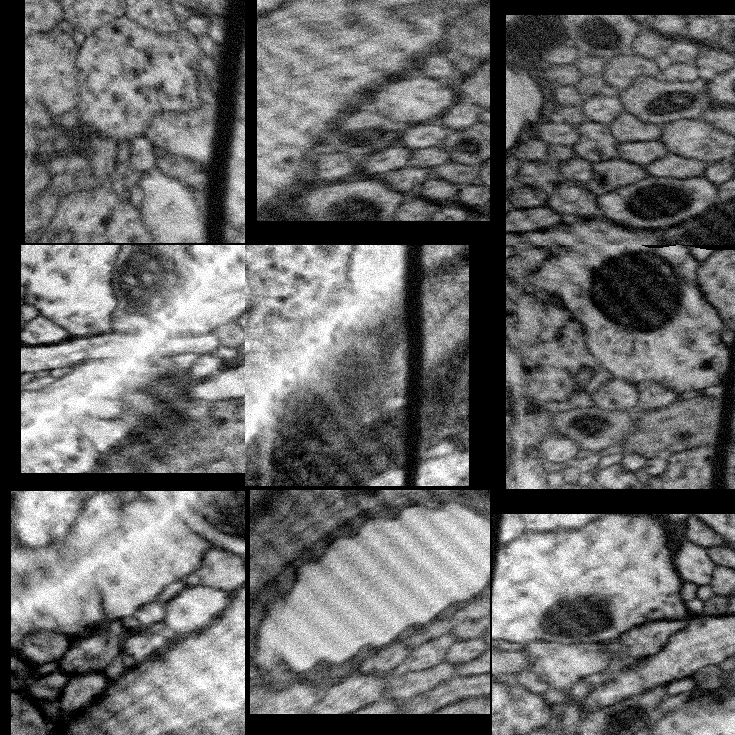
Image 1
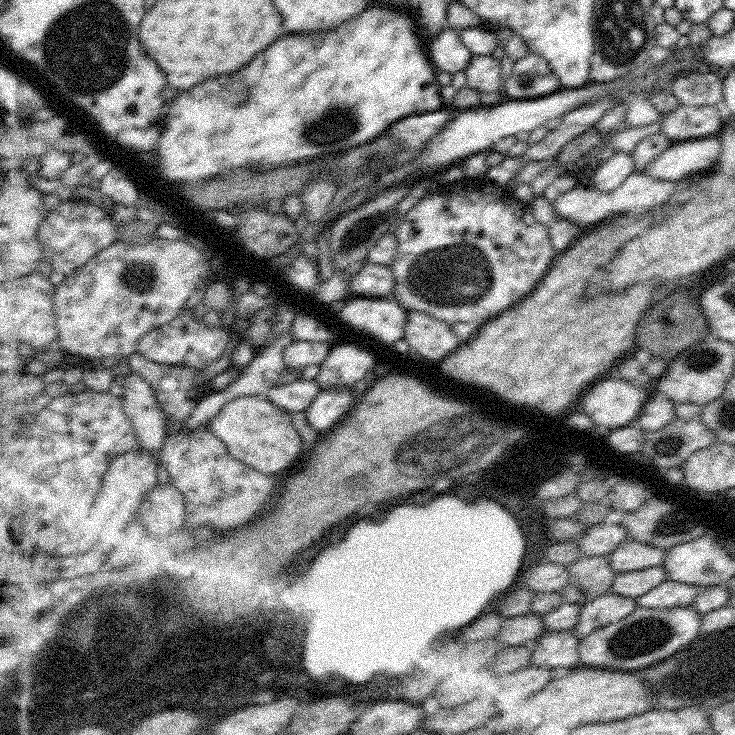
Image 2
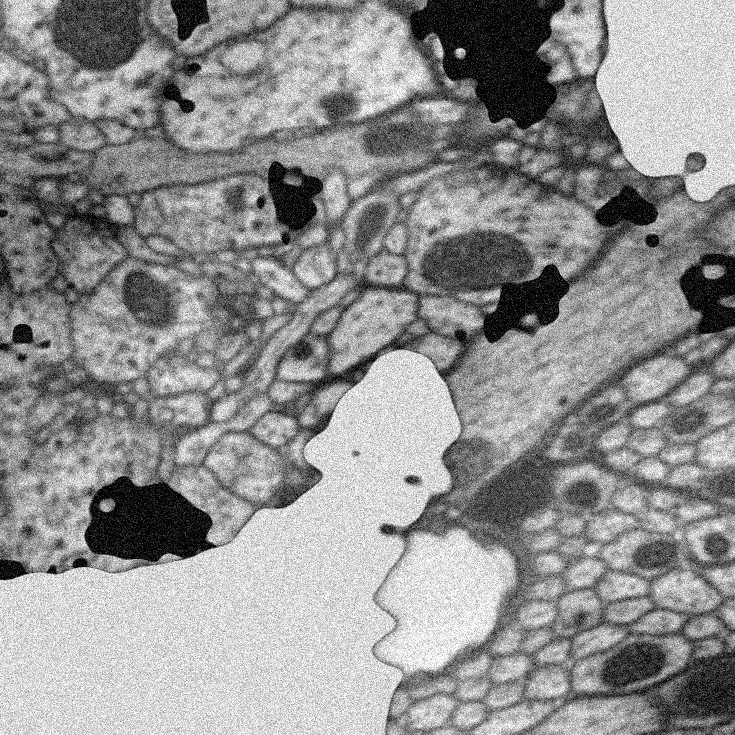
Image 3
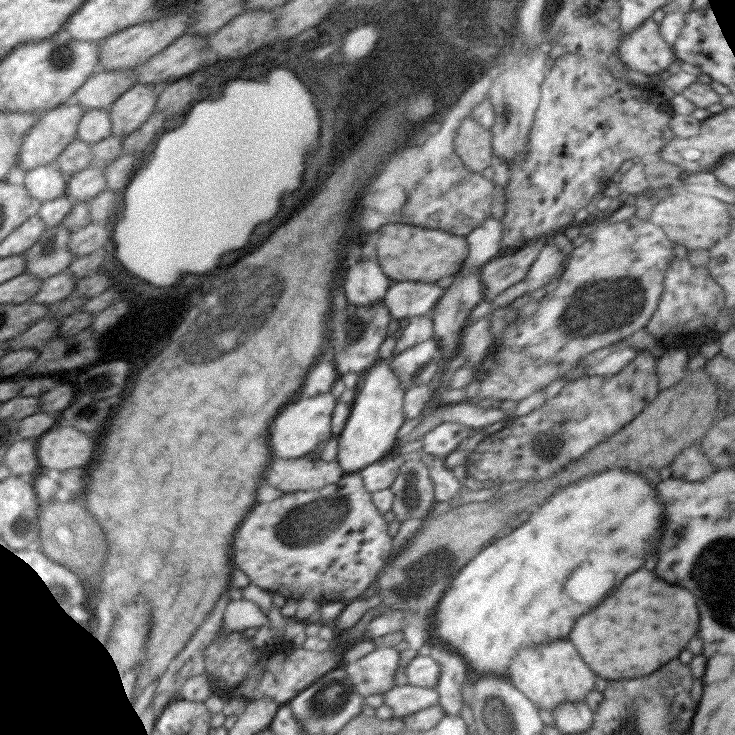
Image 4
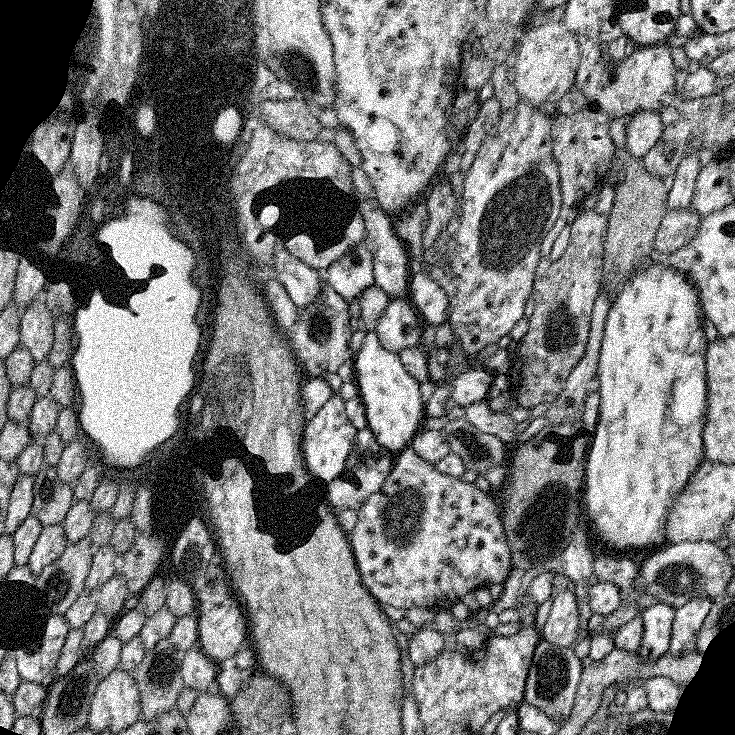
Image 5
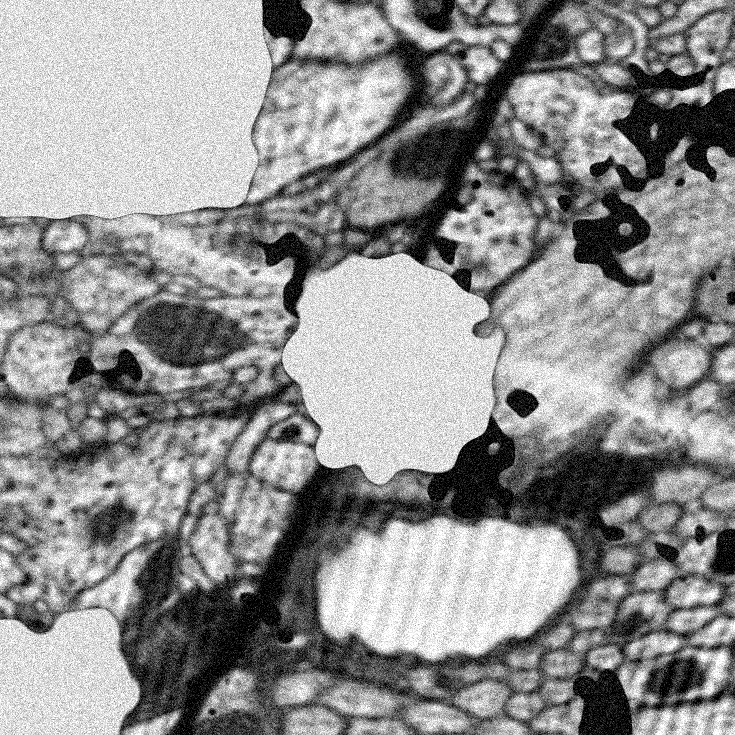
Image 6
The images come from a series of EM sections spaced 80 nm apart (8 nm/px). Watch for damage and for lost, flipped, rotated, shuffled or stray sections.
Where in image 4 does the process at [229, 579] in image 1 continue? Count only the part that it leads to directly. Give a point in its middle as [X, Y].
[304, 474]

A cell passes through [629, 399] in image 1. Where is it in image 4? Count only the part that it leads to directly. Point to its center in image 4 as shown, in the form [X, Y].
[719, 443]

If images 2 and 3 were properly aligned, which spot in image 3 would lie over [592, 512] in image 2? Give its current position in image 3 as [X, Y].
[562, 549]

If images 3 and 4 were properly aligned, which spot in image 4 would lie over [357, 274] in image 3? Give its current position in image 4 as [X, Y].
[402, 460]

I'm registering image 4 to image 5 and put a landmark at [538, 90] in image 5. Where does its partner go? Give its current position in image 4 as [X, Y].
[671, 229]

